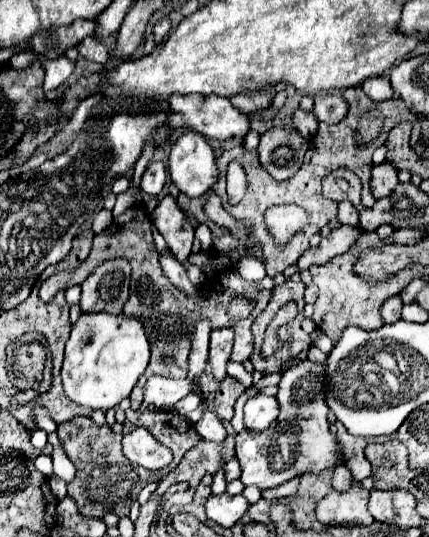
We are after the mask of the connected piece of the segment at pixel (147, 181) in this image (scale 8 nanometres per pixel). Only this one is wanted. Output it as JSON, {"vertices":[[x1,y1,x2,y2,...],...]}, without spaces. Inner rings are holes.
{"vertices":[[152,162,142,176,142,192,148,196,158,196,166,184,166,168,162,162]]}

